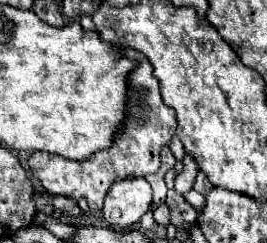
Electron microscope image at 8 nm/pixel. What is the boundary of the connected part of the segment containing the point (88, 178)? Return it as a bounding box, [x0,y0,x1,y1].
[28,48,177,212]

